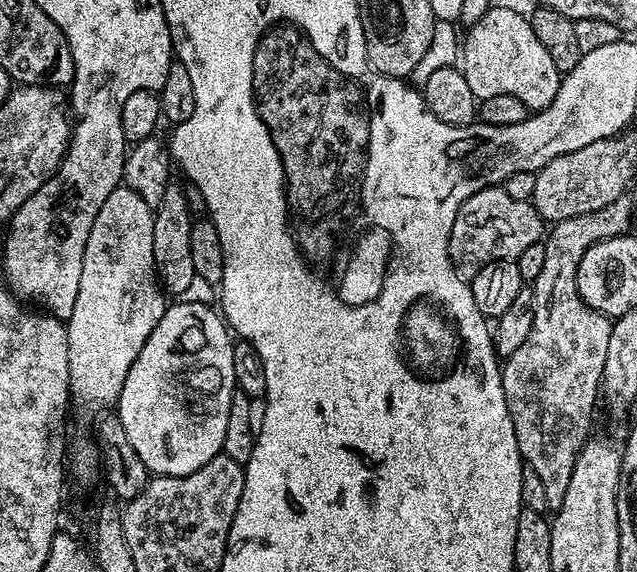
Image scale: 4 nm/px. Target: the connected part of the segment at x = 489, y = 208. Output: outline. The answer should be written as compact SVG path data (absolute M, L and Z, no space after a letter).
M502 186L478 190L458 210L450 230L448 253L454 270L463 280L472 281L474 274L495 260L515 260L526 246L541 243L546 232L546 221L531 200L515 200Z

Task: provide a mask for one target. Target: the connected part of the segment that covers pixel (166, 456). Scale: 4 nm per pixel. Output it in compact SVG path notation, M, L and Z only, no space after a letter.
M172 302L167 305L154 330L150 330L150 338L146 338L146 346L142 346L142 354L134 358L134 366L130 366L130 374L126 374L126 382L122 382L122 394L116 397L114 414L120 419L122 430L126 430L126 438L130 446L134 446L134 454L142 458L142 462L148 468L152 476L185 476L194 474L210 458L221 455L224 451L224 439L226 438L226 421L230 418L230 398L237 391L234 378L234 343L233 333L230 331L223 315L212 304L199 304L198 302Z

